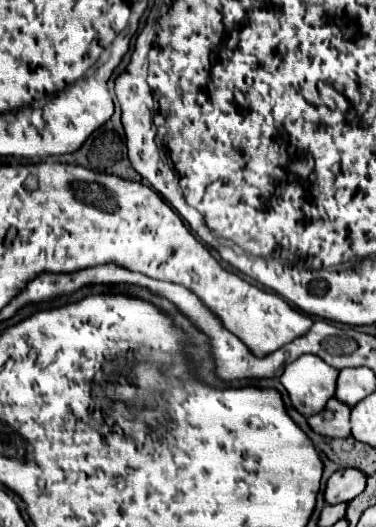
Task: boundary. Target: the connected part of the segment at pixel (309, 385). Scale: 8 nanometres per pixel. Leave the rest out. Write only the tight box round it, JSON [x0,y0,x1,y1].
[280,354,338,416]

